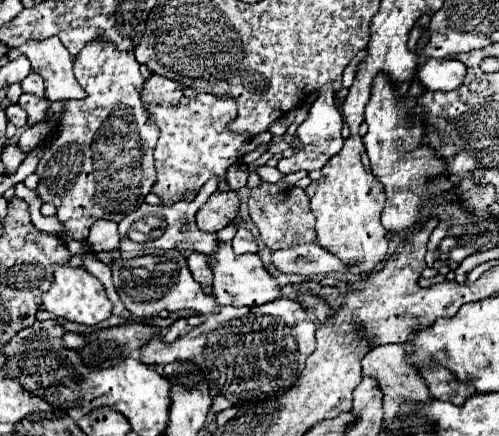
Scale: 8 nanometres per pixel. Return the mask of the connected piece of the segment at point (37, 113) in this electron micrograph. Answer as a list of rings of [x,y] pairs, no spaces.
[[[22,94],[18,104],[28,112],[28,126],[32,126],[32,124],[44,120],[46,110],[50,106],[50,100],[48,98],[38,98],[34,94]]]

